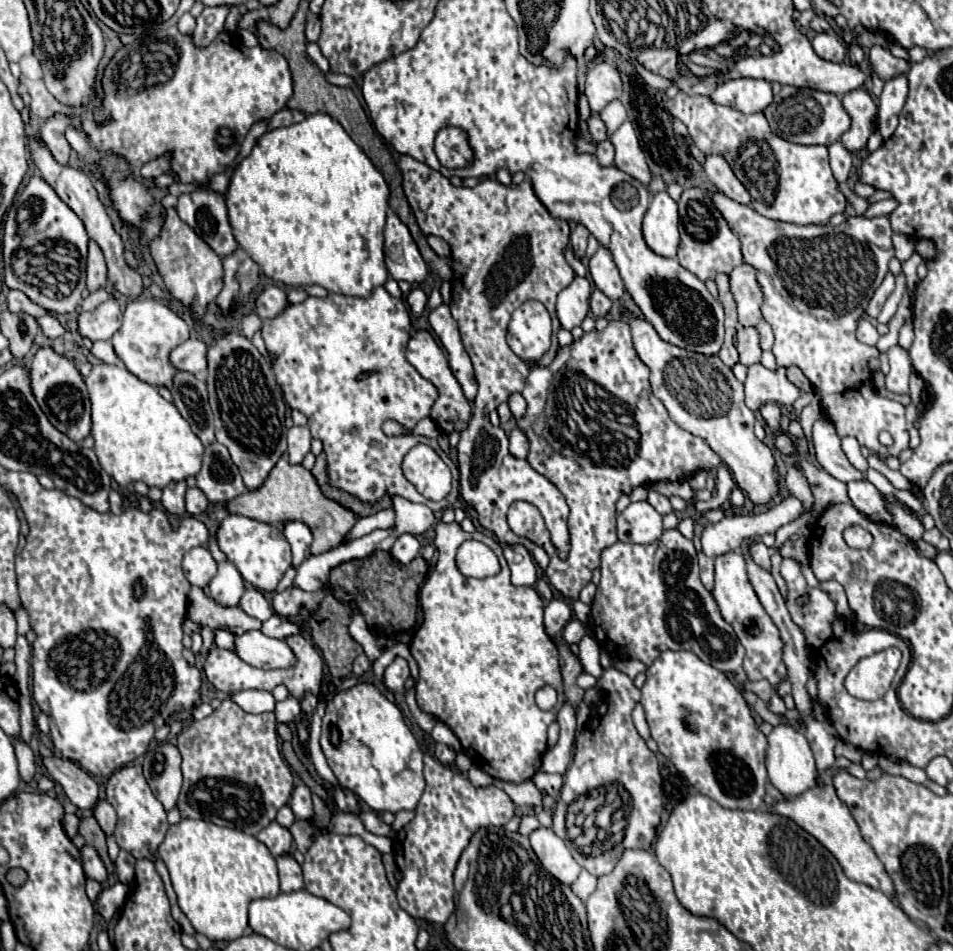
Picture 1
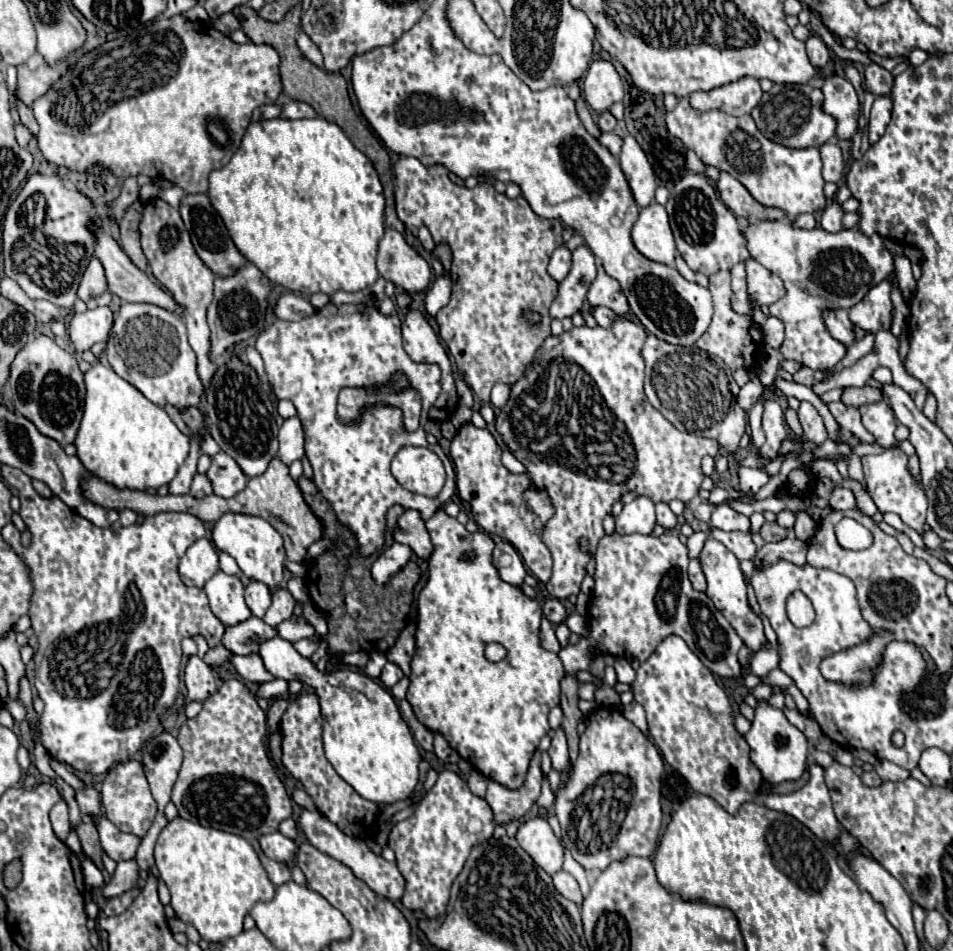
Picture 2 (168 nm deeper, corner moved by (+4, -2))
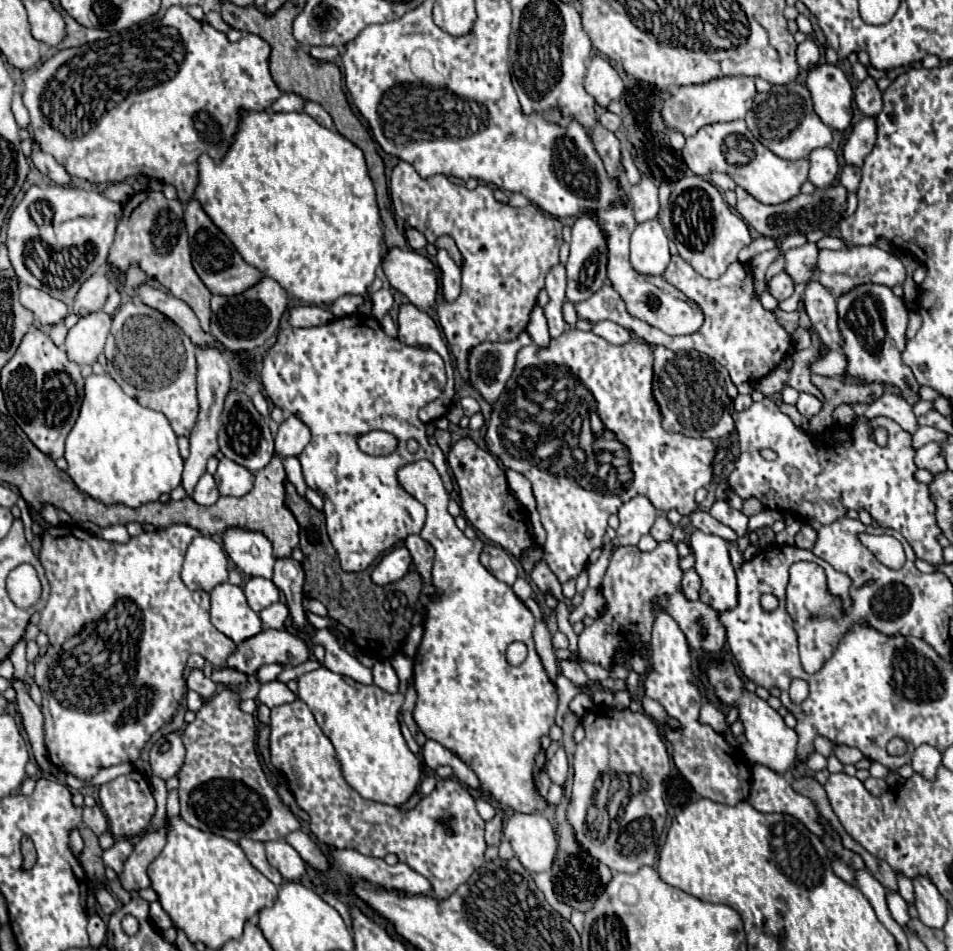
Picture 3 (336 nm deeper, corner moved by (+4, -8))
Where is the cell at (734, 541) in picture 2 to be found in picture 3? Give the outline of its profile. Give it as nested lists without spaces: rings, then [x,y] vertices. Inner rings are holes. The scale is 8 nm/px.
[[[695,509],[695,511],[689,515],[689,519],[691,519],[691,525],[693,525],[695,529],[701,529],[701,531],[713,533],[713,535],[719,535],[719,537],[723,537],[725,541],[737,541],[737,533],[733,533],[733,529],[729,529],[729,527],[723,525],[723,523],[719,523],[717,519],[713,519],[713,517],[711,517],[709,513],[705,513],[705,511]]]

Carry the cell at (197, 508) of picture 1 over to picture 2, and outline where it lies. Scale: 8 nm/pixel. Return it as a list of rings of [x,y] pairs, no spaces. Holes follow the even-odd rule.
[[[195,475],[195,477],[193,477],[193,483],[191,483],[189,495],[193,495],[195,499],[201,499],[201,497],[211,495],[211,493],[213,493],[213,489],[211,489],[209,479],[207,479],[205,475]]]

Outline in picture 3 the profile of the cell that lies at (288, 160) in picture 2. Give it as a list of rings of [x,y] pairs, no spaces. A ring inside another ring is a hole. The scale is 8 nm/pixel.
[[[241,109],[241,125],[237,125],[237,133],[233,135],[233,145],[229,147],[229,153],[225,153],[221,163],[217,165],[209,155],[201,155],[197,159],[197,163],[199,163],[199,183],[195,187],[193,199],[197,199],[201,203],[201,207],[211,217],[211,221],[229,237],[229,241],[235,245],[235,249],[241,253],[241,257],[249,265],[257,267],[263,275],[275,279],[291,297],[301,299],[305,303],[313,303],[313,305],[333,305],[335,299],[339,299],[341,295],[367,293],[369,285],[375,279],[375,271],[381,265],[383,231],[379,227],[381,217],[379,217],[379,209],[377,209],[377,201],[375,201],[373,181],[369,179],[367,165],[365,165],[365,159],[363,159],[363,153],[359,147],[355,147],[351,141],[347,141],[337,131],[331,131],[331,129],[319,125],[313,117],[309,117],[303,111],[293,111],[293,113],[253,111],[253,113],[245,113],[245,109]]]

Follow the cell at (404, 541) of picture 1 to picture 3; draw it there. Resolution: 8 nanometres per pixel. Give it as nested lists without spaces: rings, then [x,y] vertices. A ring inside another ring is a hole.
[[[397,547],[379,561],[379,565],[371,573],[371,579],[377,585],[387,585],[399,581],[409,571],[409,567],[411,567],[411,553],[407,551],[407,547]]]

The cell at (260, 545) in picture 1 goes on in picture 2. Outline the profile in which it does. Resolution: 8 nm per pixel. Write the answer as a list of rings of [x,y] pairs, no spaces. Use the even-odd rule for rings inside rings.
[[[225,513],[213,527],[213,543],[217,549],[229,553],[239,569],[253,581],[265,583],[269,589],[275,589],[283,581],[283,563],[285,563],[285,547],[283,537],[261,517]]]

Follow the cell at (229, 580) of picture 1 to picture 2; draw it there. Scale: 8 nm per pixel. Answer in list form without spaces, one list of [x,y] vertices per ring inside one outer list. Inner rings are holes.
[[[217,571],[203,589],[209,597],[211,611],[223,625],[237,625],[251,617],[251,611],[243,601],[243,583],[237,577]]]

